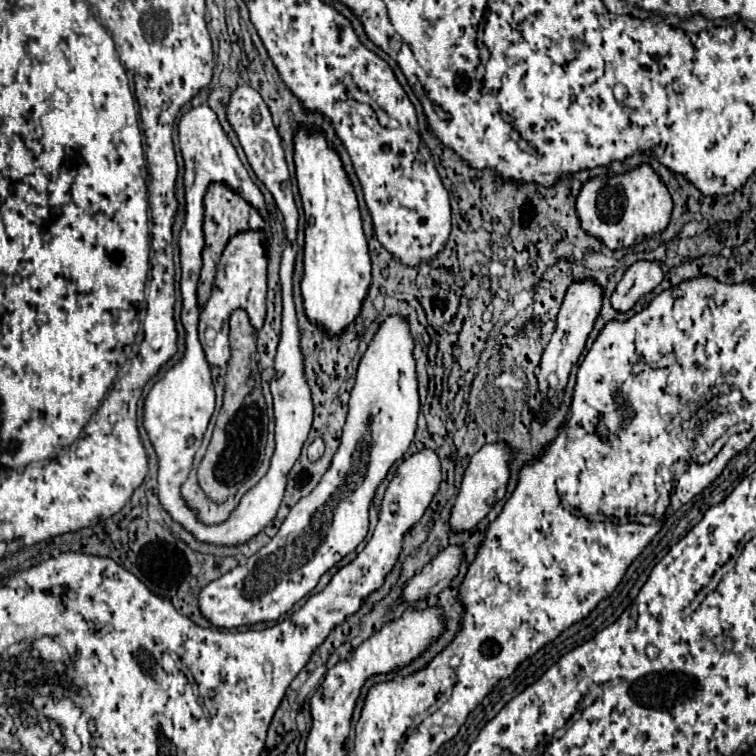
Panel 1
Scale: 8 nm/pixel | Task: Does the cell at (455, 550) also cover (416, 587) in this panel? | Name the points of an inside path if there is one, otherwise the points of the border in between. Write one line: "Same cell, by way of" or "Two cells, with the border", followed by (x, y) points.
Same cell, by way of (420, 582)

